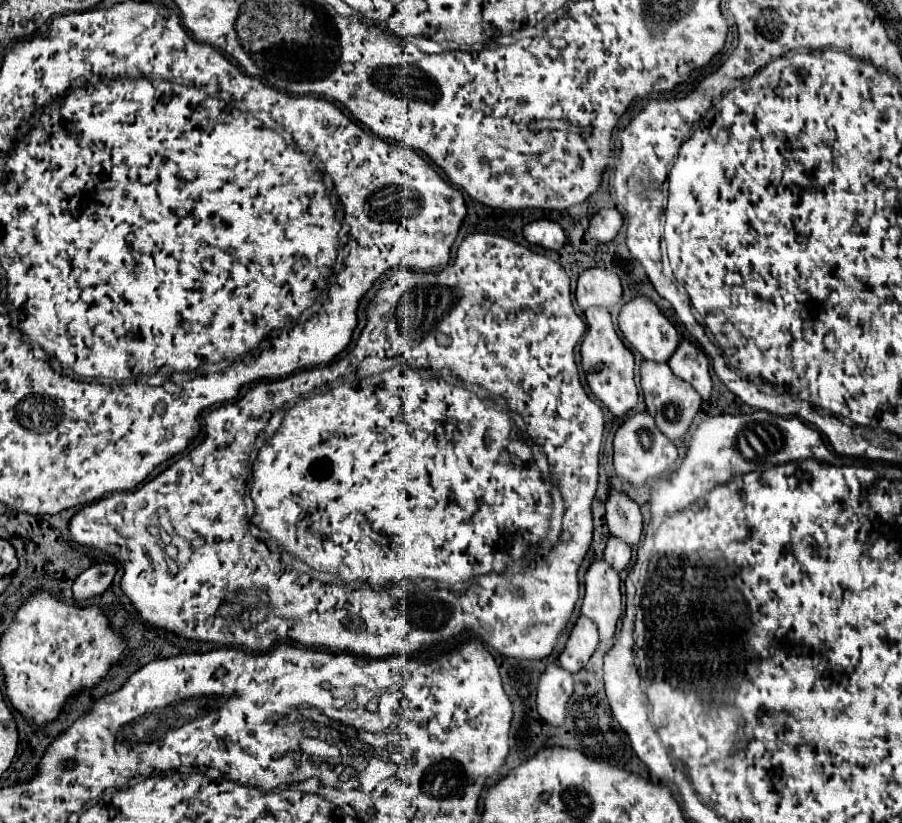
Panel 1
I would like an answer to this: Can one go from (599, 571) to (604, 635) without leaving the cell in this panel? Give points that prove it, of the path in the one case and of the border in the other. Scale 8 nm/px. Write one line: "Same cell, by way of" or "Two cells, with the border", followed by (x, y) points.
Same cell, by way of (598, 603)

